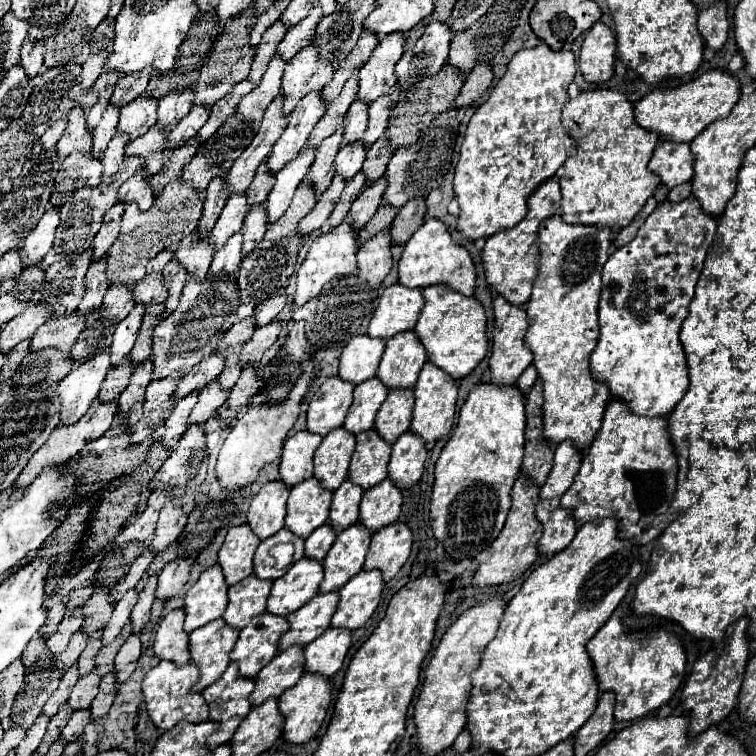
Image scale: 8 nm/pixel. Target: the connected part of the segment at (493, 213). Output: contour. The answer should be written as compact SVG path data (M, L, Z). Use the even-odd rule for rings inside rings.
M541 43L539 47L519 51L509 61L507 73L493 87L489 99L471 117L453 179L455 197L461 207L457 231L461 231L467 241L487 239L497 231L515 227L527 215L527 199L531 193L551 179L569 157L569 151L573 151L573 139L561 127L561 109L567 101L567 87L573 77L575 57L569 49L551 51Z

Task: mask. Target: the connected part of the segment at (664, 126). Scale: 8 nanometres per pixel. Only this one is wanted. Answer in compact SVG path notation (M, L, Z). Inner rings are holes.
M711 69L697 79L691 79L673 89L655 89L635 103L635 121L643 129L659 135L661 141L691 143L709 123L727 117L733 105L739 101L739 81L721 69Z

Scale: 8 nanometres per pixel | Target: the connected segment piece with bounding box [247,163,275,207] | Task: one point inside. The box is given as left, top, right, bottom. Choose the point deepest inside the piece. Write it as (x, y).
(263, 183)

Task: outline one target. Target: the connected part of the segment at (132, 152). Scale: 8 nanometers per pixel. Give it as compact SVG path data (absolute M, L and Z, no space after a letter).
M151 127L145 135L137 137L135 141L131 141L127 145L125 155L127 157L143 157L143 161L147 163L145 171L149 171L151 175L159 173L165 165L165 143L167 143L167 135L169 129L159 129L159 127Z

